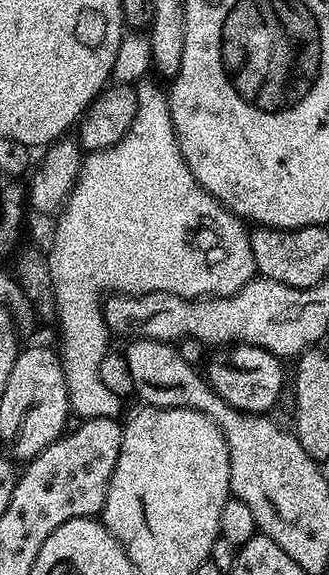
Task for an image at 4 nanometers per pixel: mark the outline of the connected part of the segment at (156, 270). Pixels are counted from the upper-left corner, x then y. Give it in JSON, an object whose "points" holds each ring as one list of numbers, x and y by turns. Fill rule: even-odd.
{"points":[[141,80,135,83,135,88,138,96,138,112,134,116,134,124,130,128,130,132,126,132,126,136,122,136,122,140,118,144,114,144,105,150,91,151,81,161,80,175,74,184,72,194,68,197,67,202,64,203,58,217,55,219,57,222,56,231,52,234,52,247,47,247,46,250,50,266,50,277,53,280,54,300,56,301,56,322,58,327,60,326,60,346,58,345,60,365,63,366,64,375,66,376,68,404,71,413,75,417,77,414,77,419,80,420,90,418,119,419,121,417,120,406,122,406,122,400,118,396,114,396,114,392,110,392,110,388,106,388,106,384,102,384,102,376,100,375,102,356,109,353,110,350,110,346,108,346,110,331,104,319,104,307,102,305,102,299,105,295,109,292,113,294,170,292,183,298,229,298,234,292,241,290,247,282,257,277,254,252,250,248,249,231,246,229,245,223,240,221,236,215,231,214,217,198,207,194,198,184,198,180,194,180,190,168,184,162,184,157,174,132,172,117,170,116,168,94,165,91,160,91,152,83,152,80]]}

